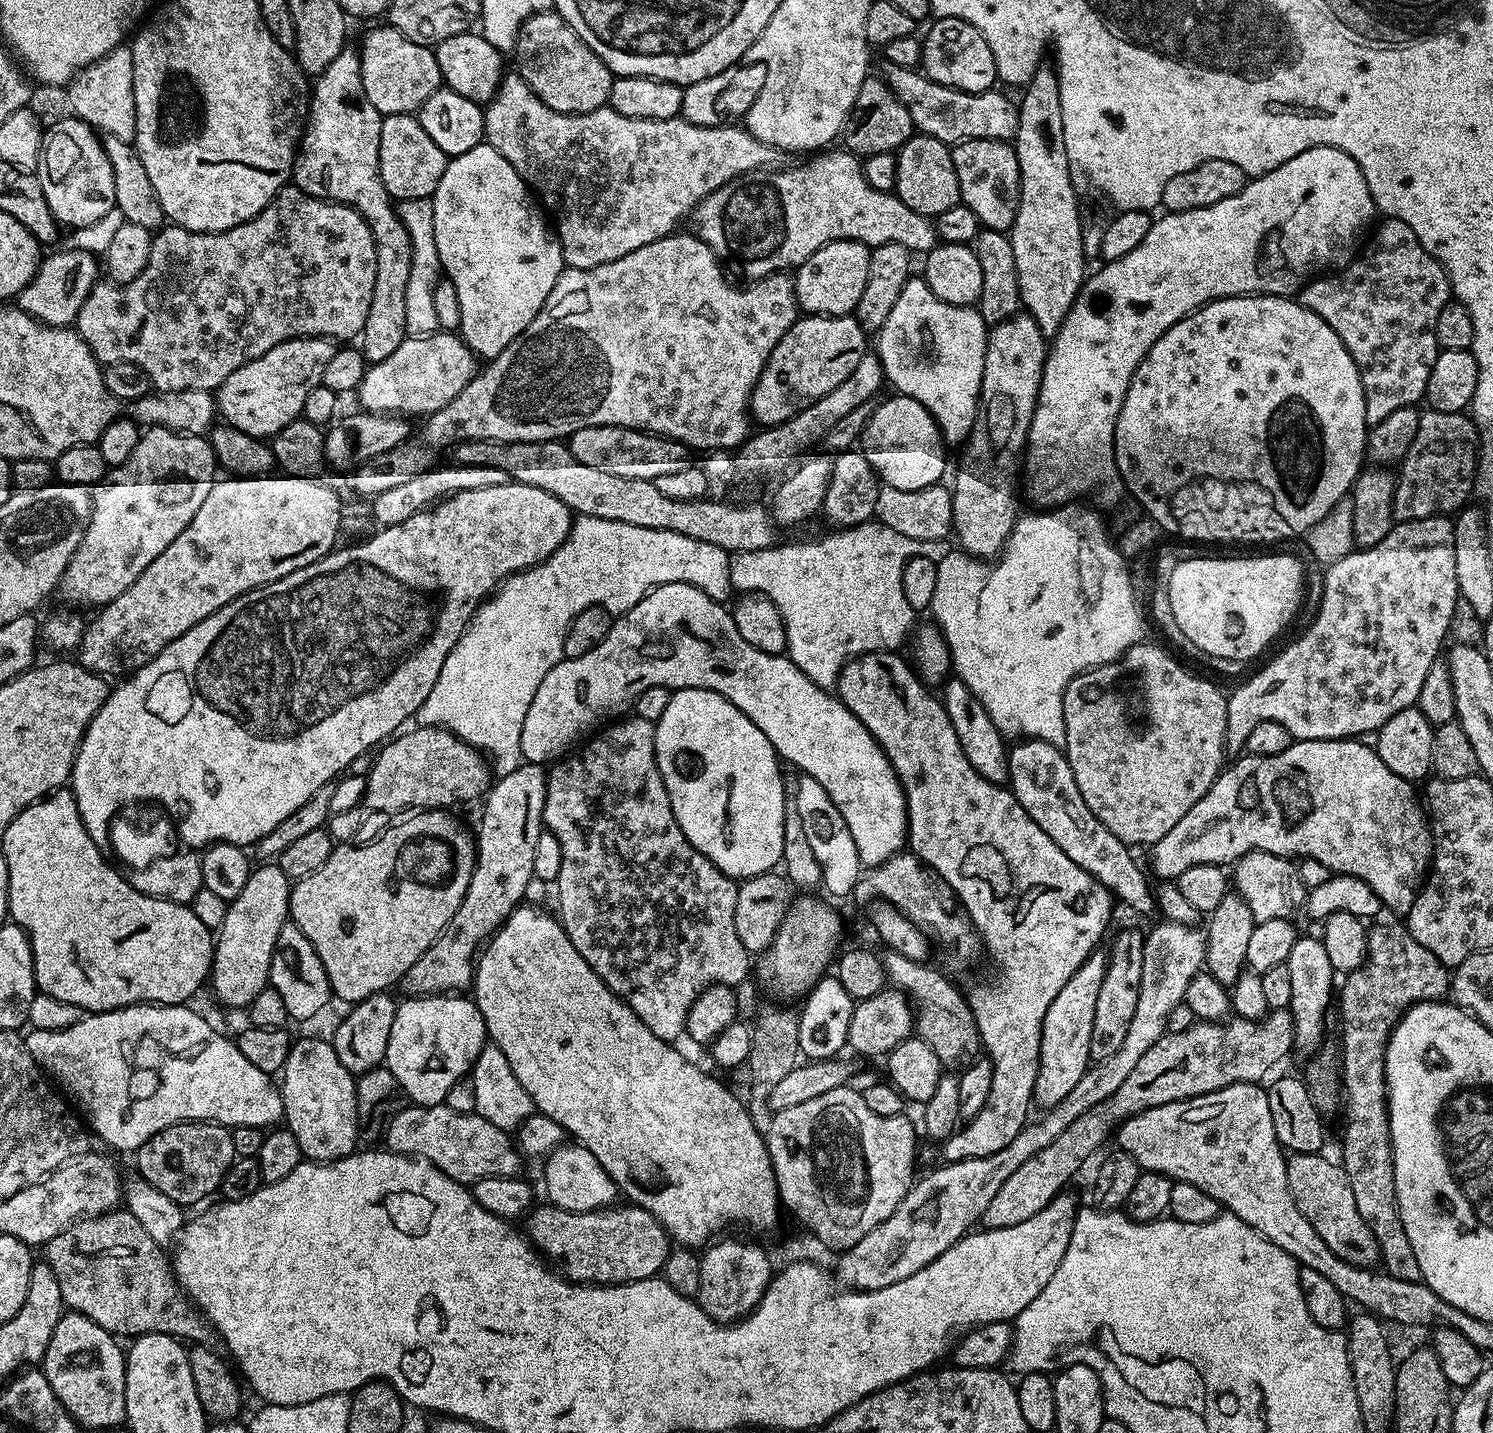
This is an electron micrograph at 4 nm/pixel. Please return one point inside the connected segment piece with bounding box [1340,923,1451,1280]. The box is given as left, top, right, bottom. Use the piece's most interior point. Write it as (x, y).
(1398, 972)

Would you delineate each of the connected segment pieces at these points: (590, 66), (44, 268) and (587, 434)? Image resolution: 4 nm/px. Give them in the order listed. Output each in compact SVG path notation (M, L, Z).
M545 10L526 18L516 39L515 71L550 106L562 114L586 114L605 107L610 98L614 73L582 42L580 35L563 20L559 12Z
M72 248L63 251L56 252L53 256L45 255L40 262L40 271L34 274L32 281L14 300L15 307L20 311L52 328L75 325L78 310L82 310L82 302L86 302L90 290L102 276L101 265L93 253Z
M618 426L583 427L568 438L574 458L586 466L595 467L605 474L622 478L637 478L655 481L665 474L676 474L691 467L691 449L674 439L654 435L644 429Z

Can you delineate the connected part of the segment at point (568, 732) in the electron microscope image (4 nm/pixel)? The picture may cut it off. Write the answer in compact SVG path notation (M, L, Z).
M682 582L663 584L646 593L630 611L613 619L610 634L606 634L590 654L563 659L542 678L542 686L538 686L538 694L534 694L534 702L530 702L530 710L526 710L526 722L522 722L521 757L529 764L551 765L569 755L574 746L591 737L601 726L623 717L635 705L642 690L653 686L673 690L705 688L734 702L734 706L770 738L781 761L788 763L789 760L793 769L822 782L822 790L836 801L842 818L846 818L846 826L850 826L850 834L854 834L861 865L886 863L905 847L908 838L908 803L890 758L886 758L882 746L840 701L839 695L810 682L787 655L766 654L750 646L750 642L738 634L731 611L724 607L721 601Z

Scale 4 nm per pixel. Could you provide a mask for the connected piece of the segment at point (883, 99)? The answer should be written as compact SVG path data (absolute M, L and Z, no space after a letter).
M876 74L867 76L862 82L862 90L858 90L858 98L854 102L852 113L844 123L843 147L853 156L861 158L887 152L895 153L912 135L914 135L914 129L910 110L906 110L902 102L898 102L887 80Z

